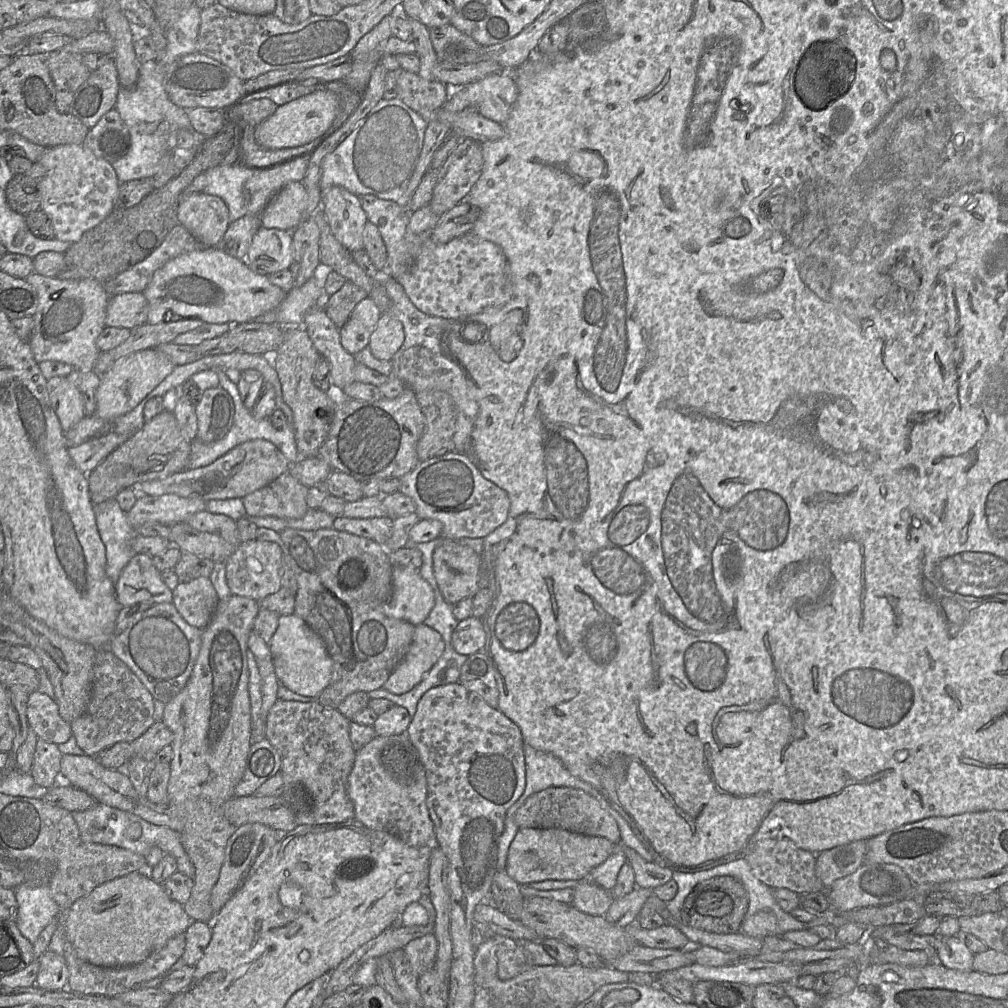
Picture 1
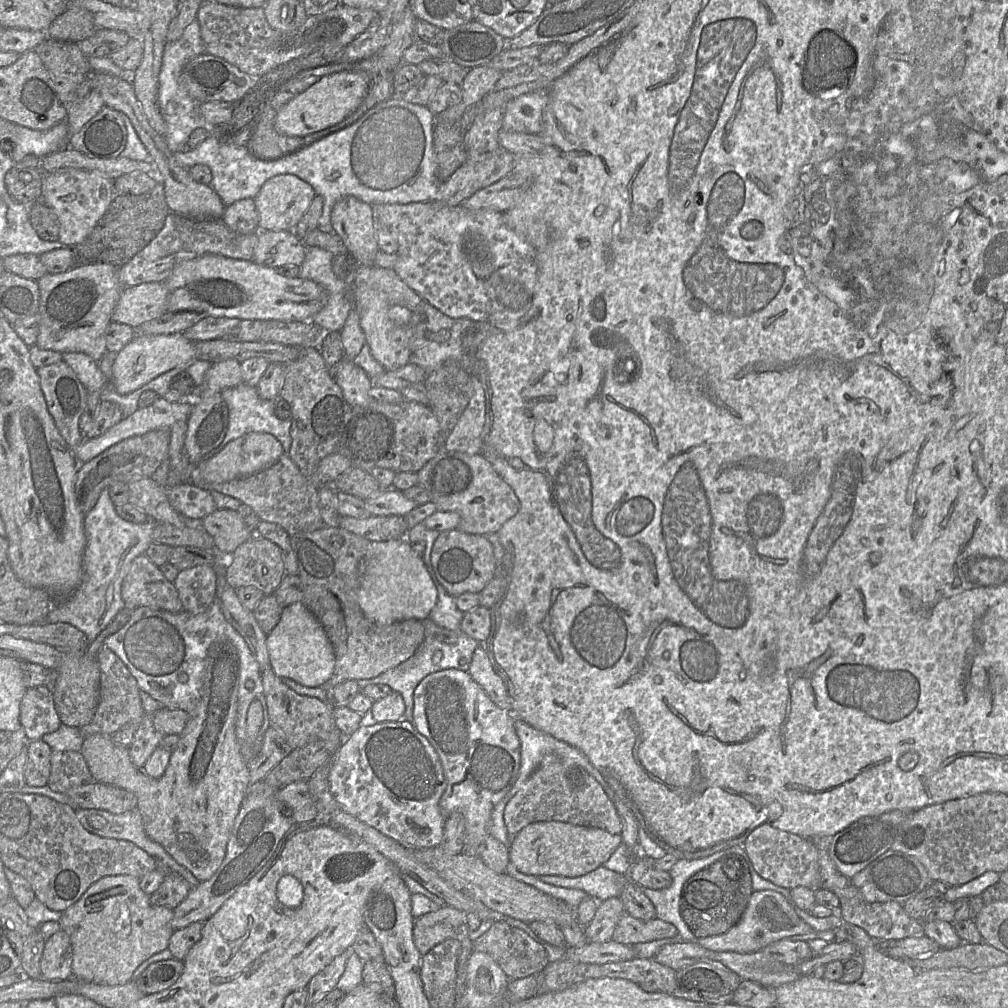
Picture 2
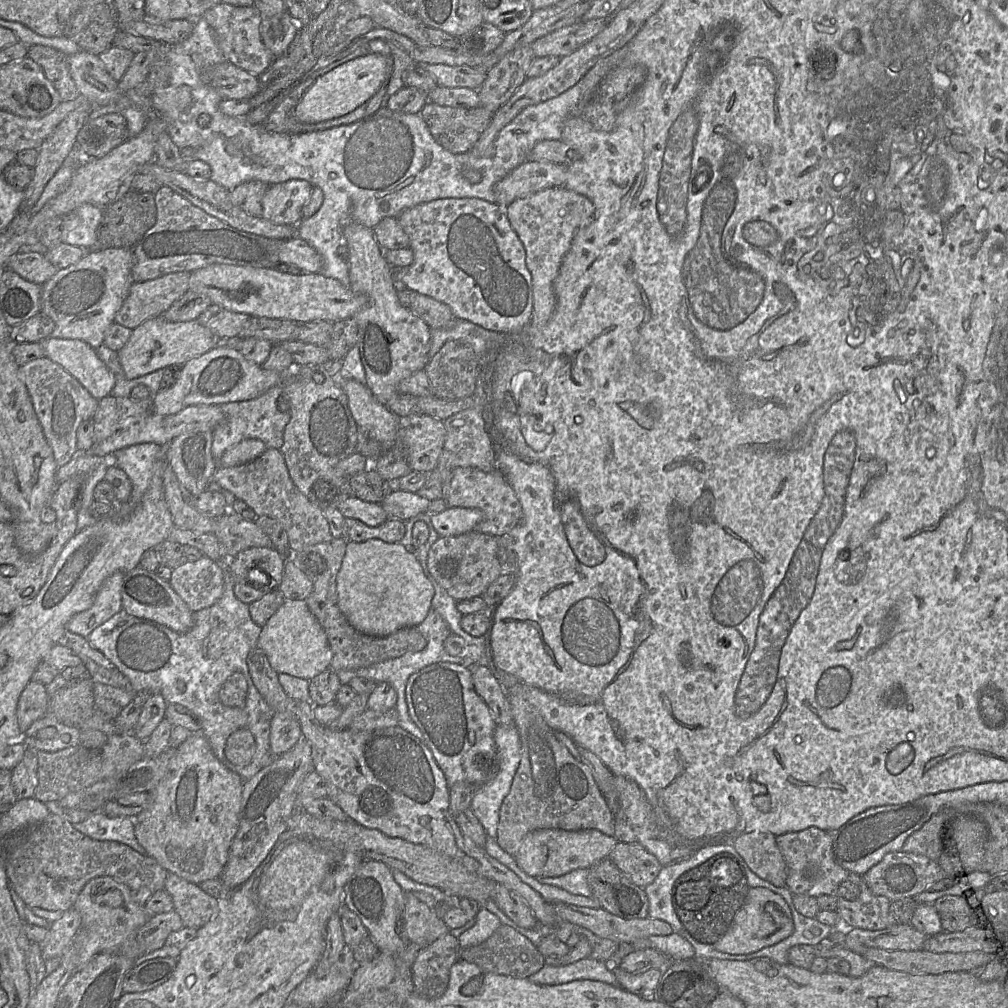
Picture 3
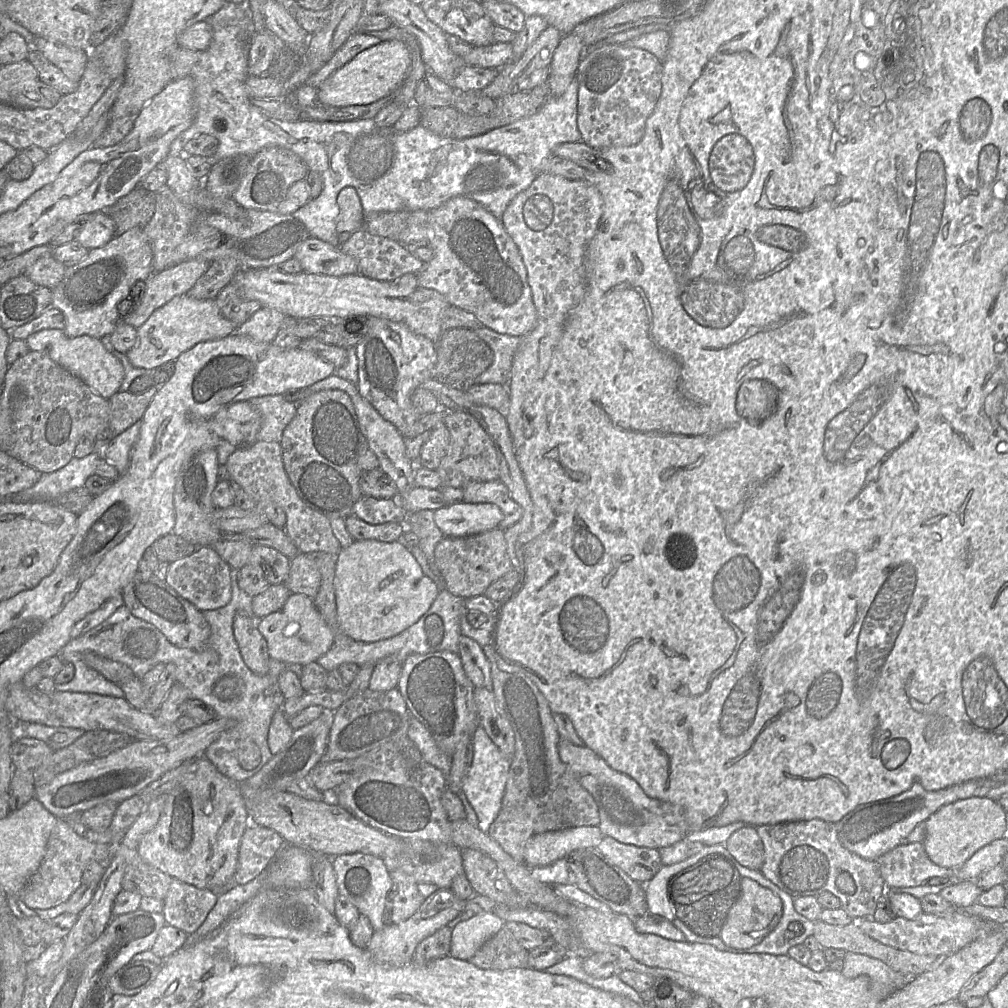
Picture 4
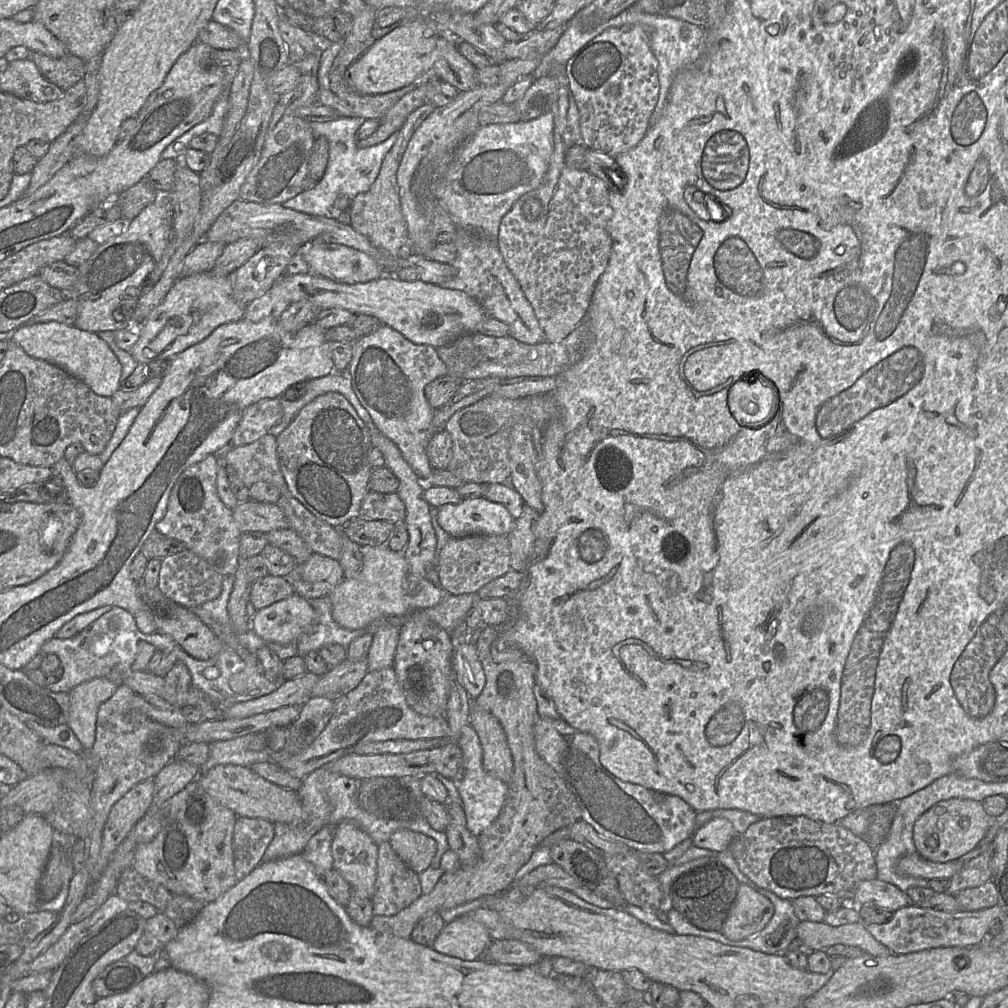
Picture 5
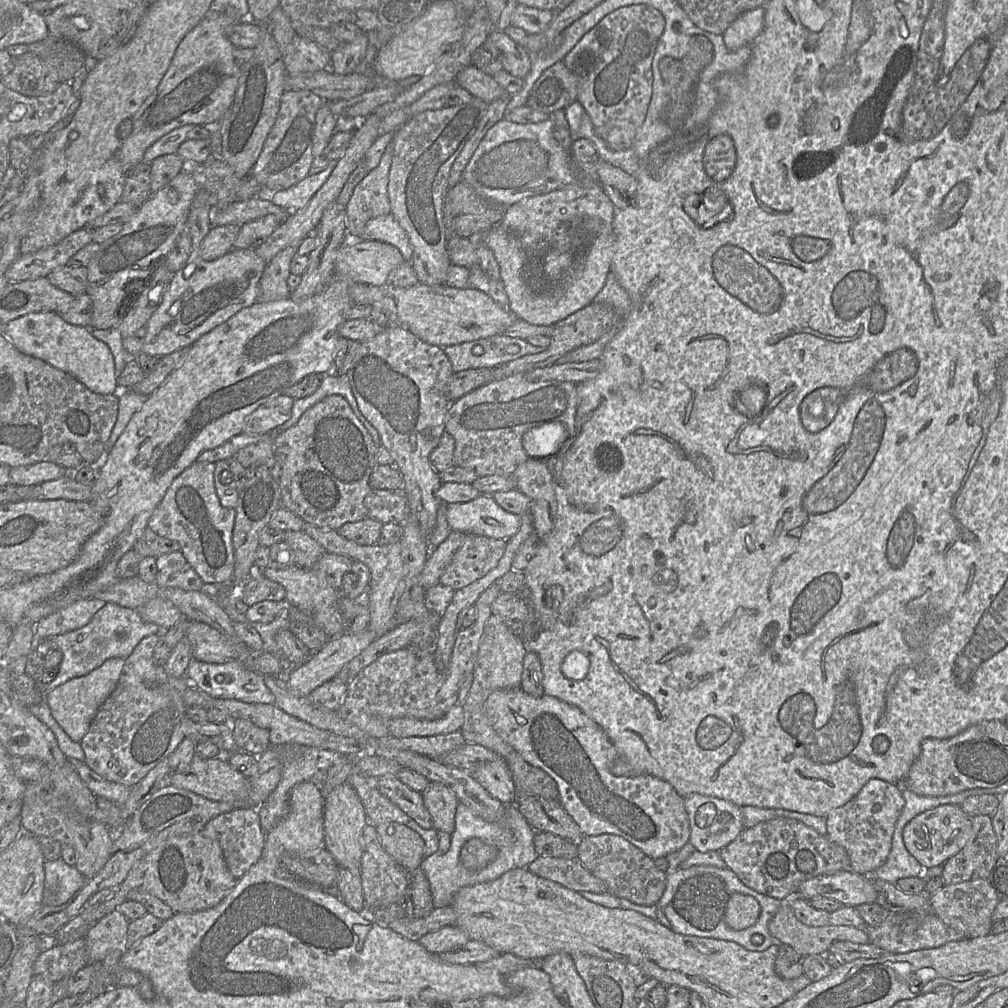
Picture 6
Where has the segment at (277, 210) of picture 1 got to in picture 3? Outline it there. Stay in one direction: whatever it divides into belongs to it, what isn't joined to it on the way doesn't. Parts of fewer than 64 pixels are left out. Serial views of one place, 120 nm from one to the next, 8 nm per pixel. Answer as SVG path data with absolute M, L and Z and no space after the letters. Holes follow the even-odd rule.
M303 179L270 185L262 198L262 217L274 224L297 225L312 187Z

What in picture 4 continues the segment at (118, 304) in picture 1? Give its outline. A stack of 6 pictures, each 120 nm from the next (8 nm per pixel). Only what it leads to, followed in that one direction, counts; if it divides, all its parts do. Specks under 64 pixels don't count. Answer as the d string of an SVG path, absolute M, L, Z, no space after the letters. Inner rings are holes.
M202 259L183 261L158 273L131 289L132 310L122 316L122 322L141 327L151 314L176 296L186 294L206 272L210 262Z

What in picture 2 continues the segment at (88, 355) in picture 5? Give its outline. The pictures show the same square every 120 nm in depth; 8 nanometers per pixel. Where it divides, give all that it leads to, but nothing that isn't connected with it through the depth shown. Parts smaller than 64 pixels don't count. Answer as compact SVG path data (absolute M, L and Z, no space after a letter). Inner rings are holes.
M63 353L62 361L74 371L88 392L101 391L108 383L97 362L84 353Z

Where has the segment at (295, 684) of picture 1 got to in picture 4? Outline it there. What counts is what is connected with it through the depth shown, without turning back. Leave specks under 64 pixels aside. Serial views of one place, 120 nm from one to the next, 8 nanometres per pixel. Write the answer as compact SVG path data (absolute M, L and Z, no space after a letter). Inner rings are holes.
M291 593L282 609L261 618L257 629L267 642L270 657L283 662L287 667L291 664L303 666L316 662L334 643L331 628L317 610L314 600L305 594Z

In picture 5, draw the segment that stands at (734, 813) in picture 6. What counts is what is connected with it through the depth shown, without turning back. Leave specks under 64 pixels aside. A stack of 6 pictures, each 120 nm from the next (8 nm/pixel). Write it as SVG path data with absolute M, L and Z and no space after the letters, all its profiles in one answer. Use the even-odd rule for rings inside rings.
M722 817L714 818L695 830L692 835L693 845L716 852L728 850L737 835L732 823Z

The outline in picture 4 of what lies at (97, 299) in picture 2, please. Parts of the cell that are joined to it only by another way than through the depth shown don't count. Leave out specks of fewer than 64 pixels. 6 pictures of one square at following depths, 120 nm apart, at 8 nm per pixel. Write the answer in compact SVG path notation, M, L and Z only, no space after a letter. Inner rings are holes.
M134 227L114 236L103 247L89 250L88 255L76 265L67 268L61 282L52 289L51 305L65 317L65 334L70 338L88 335L97 339L110 336L122 322L119 304L130 297L131 289L138 282L145 282L152 274L153 253L143 233L143 228Z

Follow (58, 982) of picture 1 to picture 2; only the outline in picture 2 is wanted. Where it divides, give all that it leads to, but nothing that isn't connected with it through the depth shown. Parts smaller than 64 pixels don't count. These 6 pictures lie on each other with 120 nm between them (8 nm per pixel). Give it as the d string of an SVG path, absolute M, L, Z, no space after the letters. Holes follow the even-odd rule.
M58 930L45 940L40 970L44 980L67 980L73 976L72 945L64 930Z

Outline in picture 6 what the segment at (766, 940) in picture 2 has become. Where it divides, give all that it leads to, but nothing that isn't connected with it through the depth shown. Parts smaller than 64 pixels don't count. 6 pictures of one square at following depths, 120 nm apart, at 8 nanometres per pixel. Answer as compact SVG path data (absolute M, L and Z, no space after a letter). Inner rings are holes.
M734 893L727 903L724 921L733 930L744 930L754 925L760 914L760 904L754 897Z

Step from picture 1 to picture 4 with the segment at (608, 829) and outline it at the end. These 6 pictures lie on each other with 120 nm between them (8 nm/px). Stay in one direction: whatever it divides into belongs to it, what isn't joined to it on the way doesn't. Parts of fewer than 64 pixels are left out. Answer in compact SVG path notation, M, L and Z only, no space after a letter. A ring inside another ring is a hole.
M493 644L483 647L490 663L491 689L505 713L515 737L515 753L509 769L502 807L487 834L515 861L524 863L524 849L534 835L600 823L597 804L582 787L558 752L561 740L549 704L536 684L524 674L502 671L496 664Z

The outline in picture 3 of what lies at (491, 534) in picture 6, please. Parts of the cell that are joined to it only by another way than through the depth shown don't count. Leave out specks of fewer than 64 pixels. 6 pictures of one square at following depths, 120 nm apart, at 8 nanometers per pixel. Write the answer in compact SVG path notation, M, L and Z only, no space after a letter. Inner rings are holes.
M447 507L431 515L431 523L440 537L468 533L482 521L483 512L478 508Z

